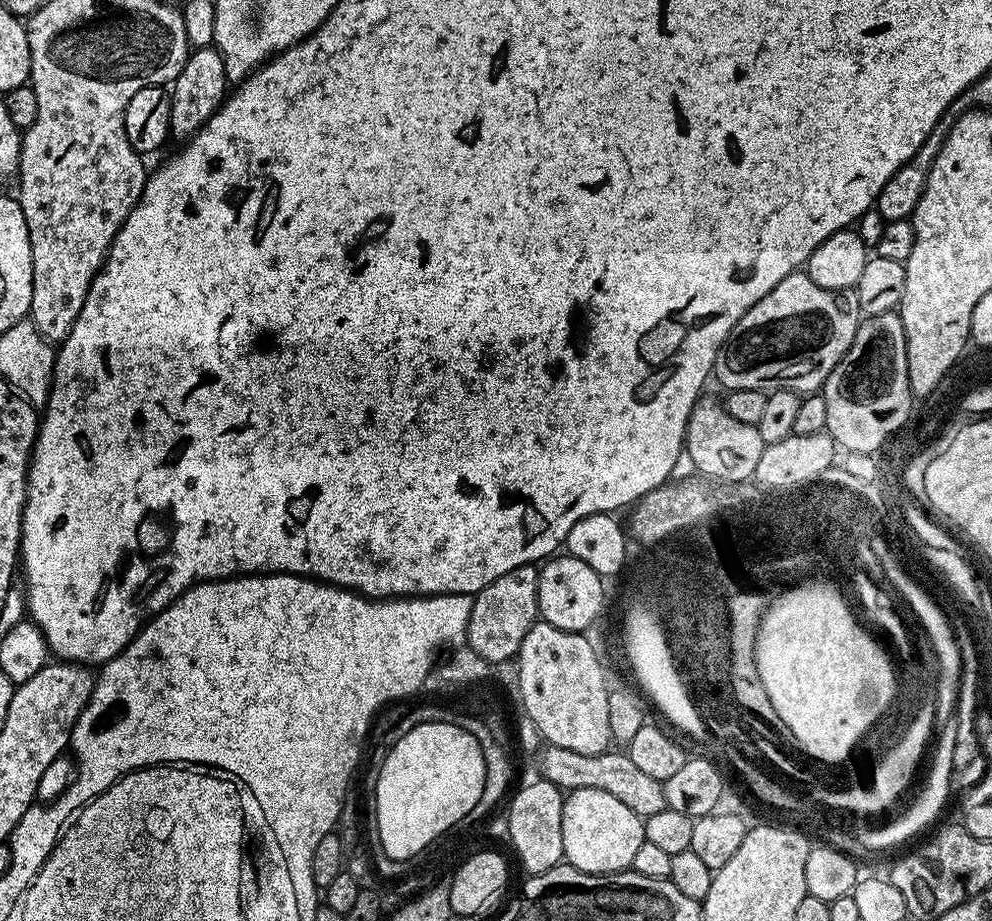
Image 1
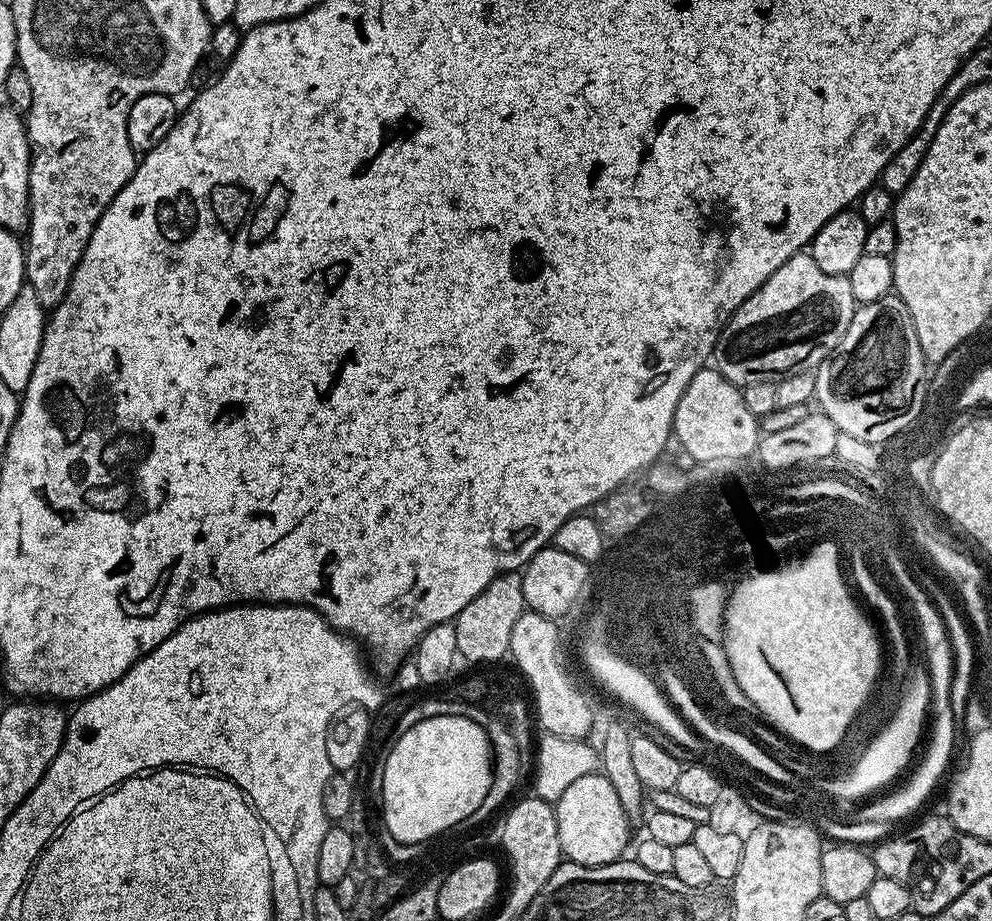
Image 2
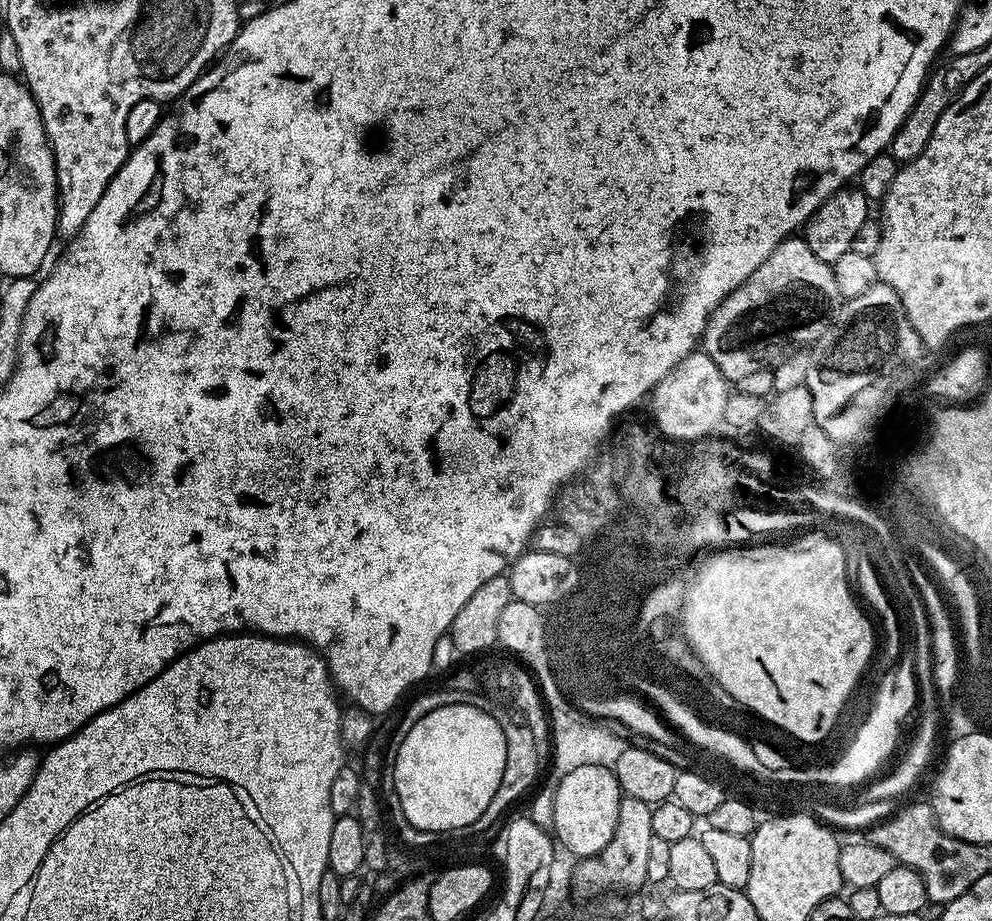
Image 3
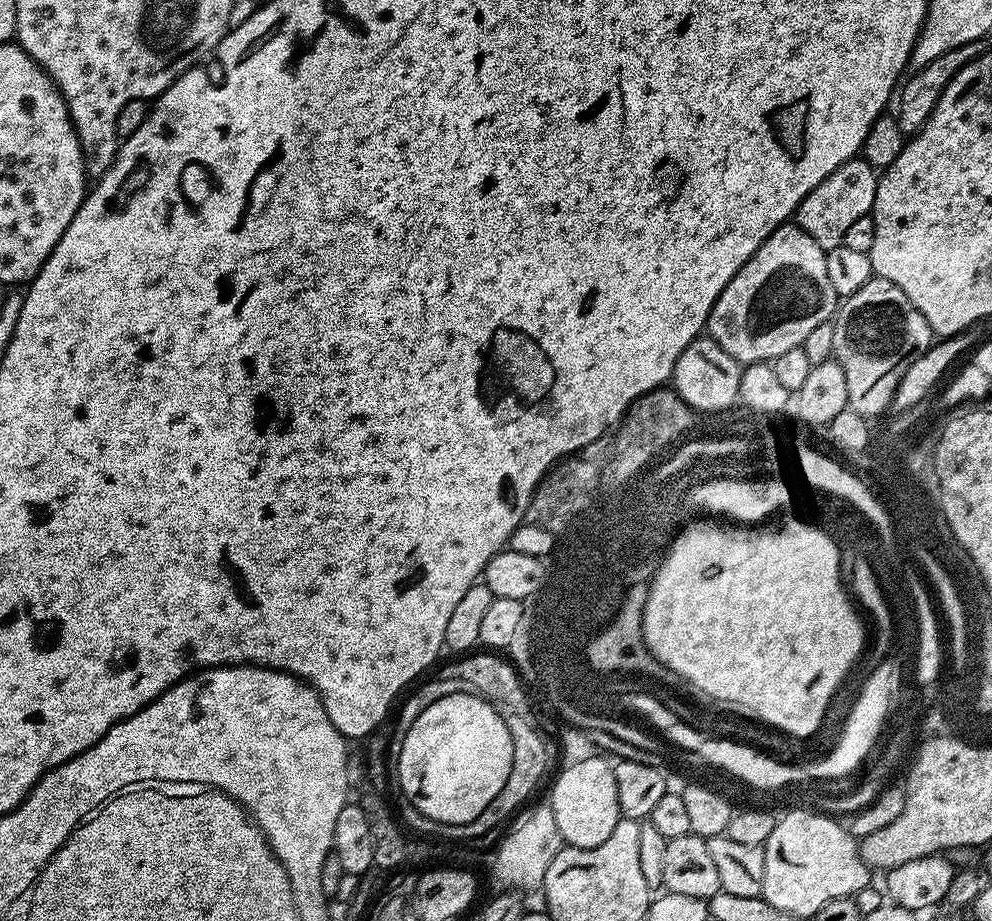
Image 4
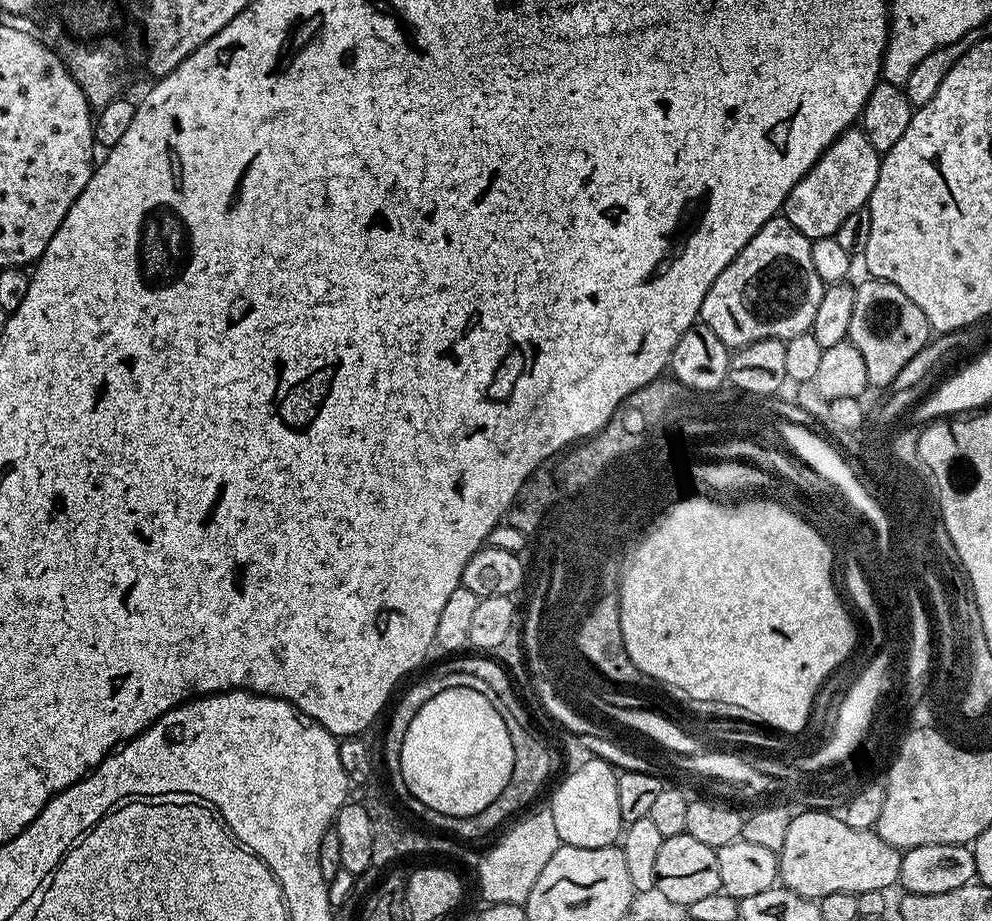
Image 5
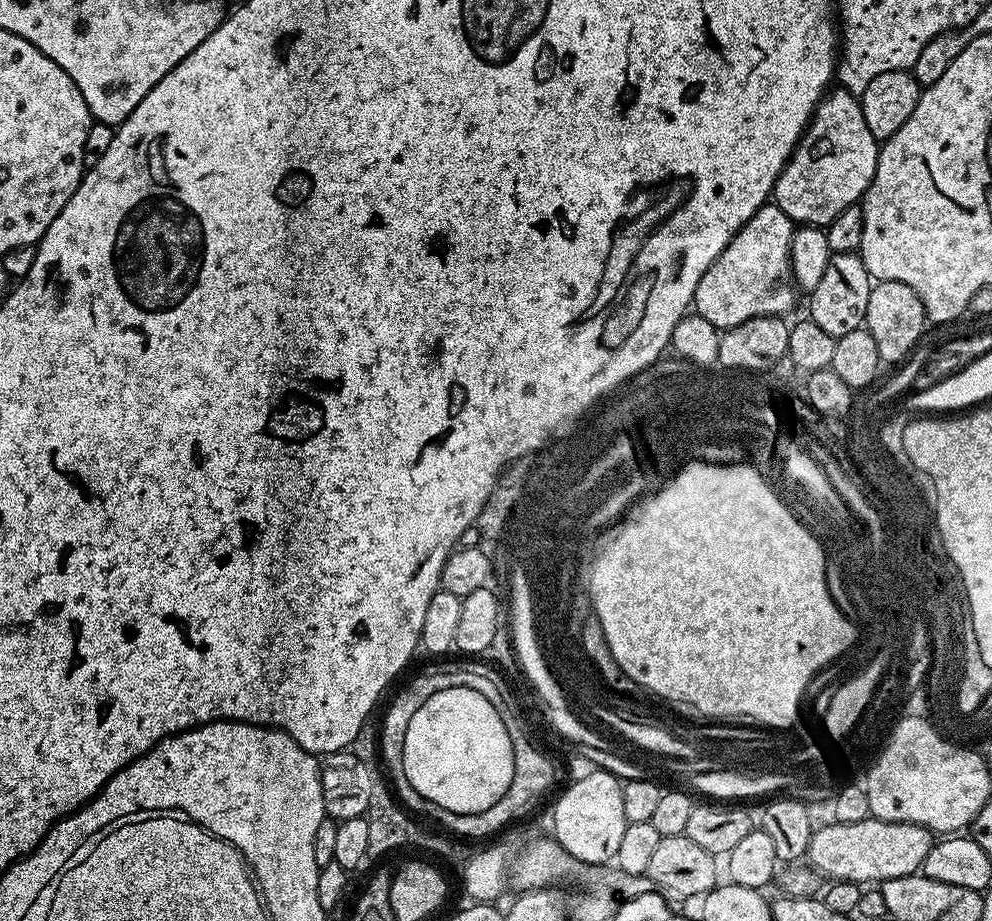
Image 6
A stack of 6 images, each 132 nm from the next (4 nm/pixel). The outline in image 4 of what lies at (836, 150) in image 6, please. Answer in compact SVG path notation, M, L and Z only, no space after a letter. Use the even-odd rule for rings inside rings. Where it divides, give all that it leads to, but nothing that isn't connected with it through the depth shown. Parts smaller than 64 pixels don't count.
M862 158L846 161L838 166L838 170L834 170L834 174L830 174L830 178L818 182L818 186L814 186L814 190L810 190L806 198L802 198L802 202L796 207L795 223L825 250L841 247L850 225L856 219L871 213L877 179L877 169L871 168Z

